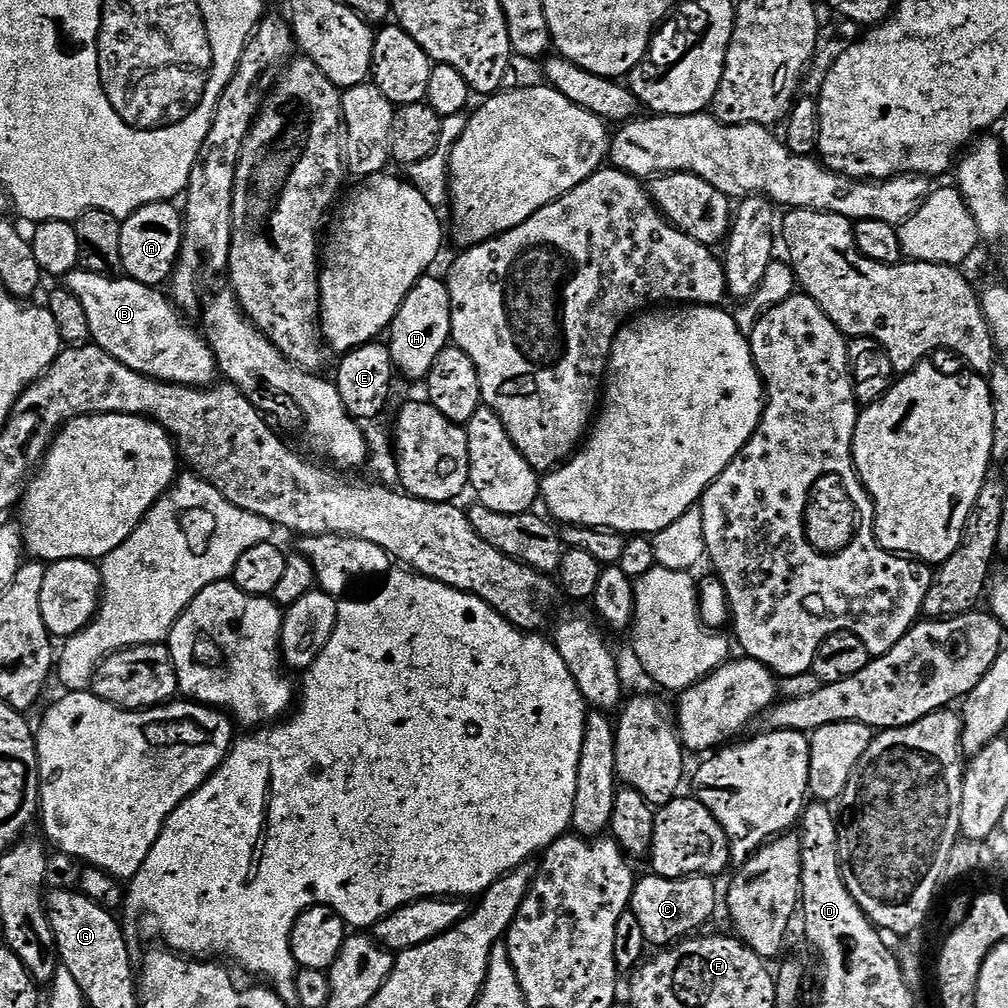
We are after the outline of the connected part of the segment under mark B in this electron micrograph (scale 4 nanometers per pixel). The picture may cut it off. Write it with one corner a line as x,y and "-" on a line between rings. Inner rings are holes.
87,270
68,273
66,287
76,295
78,302
82,302
82,307
86,310
86,319
90,322
91,343
118,358
118,362
130,366
130,370
141,372
154,380
164,380
168,384
185,384
187,388
202,388
217,379
216,359
207,340
180,317
181,309
165,293
164,297
160,290
140,284
136,280
99,276
98,273

